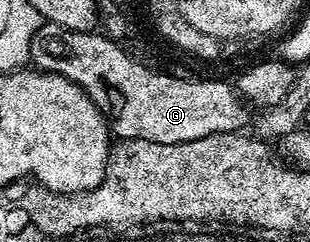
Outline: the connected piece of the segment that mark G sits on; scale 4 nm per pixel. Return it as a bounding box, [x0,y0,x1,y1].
[28,23,250,144]

